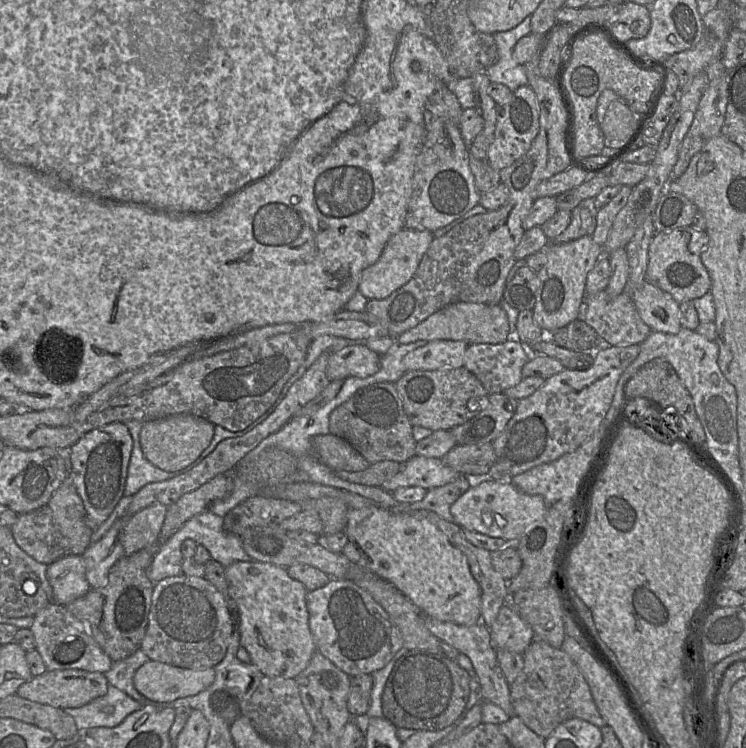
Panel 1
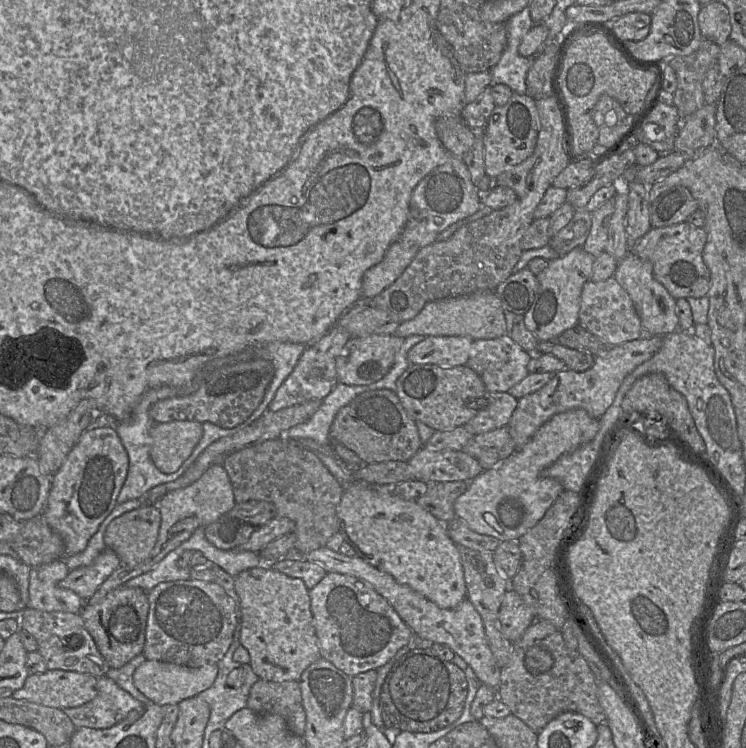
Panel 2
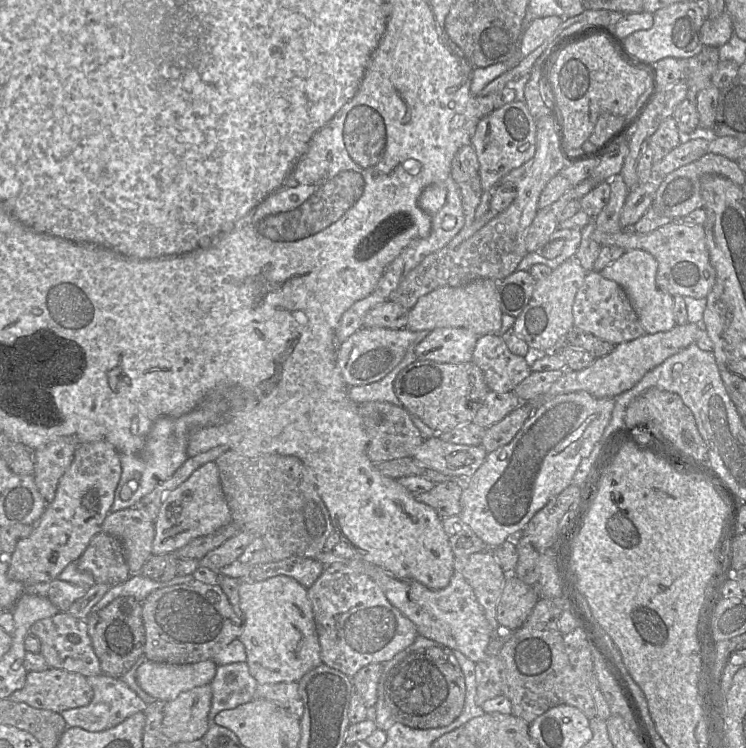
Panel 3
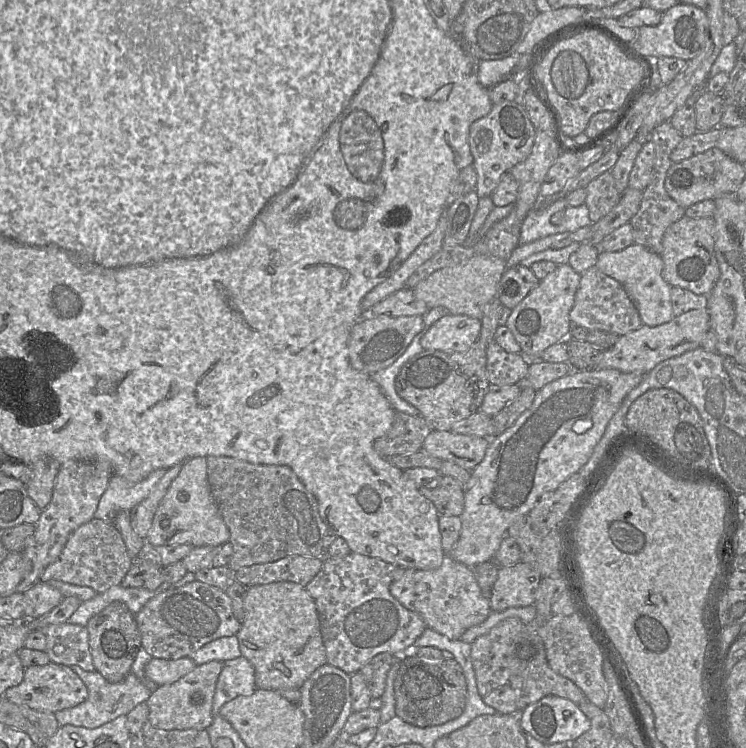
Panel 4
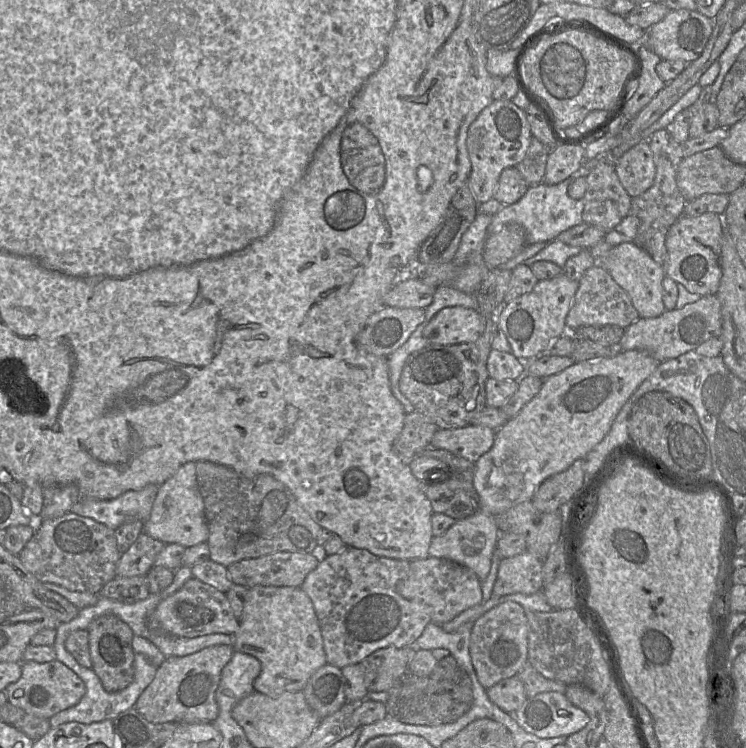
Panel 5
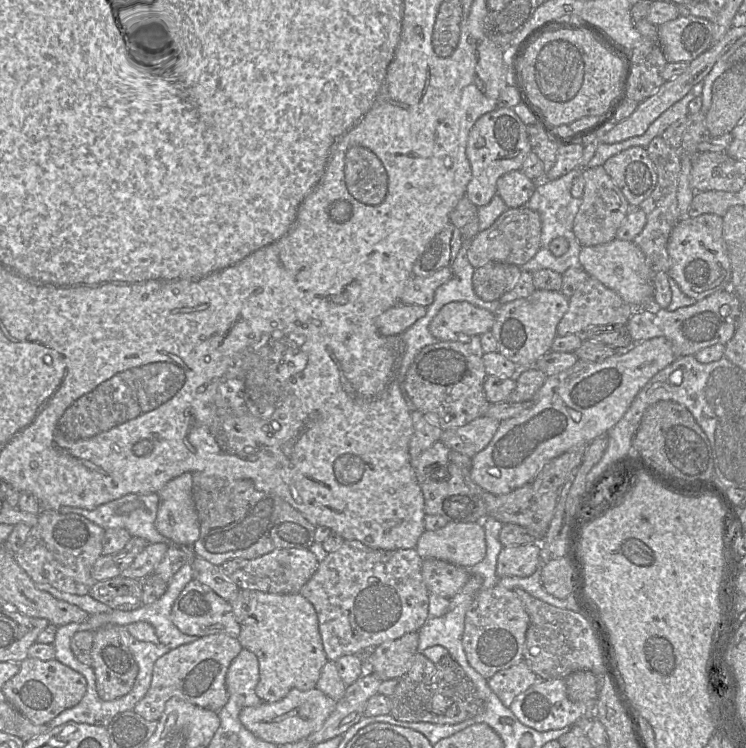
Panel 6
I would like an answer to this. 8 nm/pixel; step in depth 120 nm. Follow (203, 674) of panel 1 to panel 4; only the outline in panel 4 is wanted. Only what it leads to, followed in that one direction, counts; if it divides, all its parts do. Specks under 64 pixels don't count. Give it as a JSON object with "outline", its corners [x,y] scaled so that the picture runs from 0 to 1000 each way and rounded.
{"outline":[[[255,878],[235,882],[204,880],[194,890],[194,901],[212,917],[217,917],[233,913],[263,890]]]}

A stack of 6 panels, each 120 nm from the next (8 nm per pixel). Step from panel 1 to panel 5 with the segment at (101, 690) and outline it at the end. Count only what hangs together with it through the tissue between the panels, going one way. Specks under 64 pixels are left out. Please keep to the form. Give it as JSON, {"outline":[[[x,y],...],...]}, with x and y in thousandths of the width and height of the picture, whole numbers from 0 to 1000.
{"outline":[[[76,881],[60,886],[34,884],[28,886],[28,893],[27,908],[12,914],[5,925],[13,941],[46,957],[67,961],[102,943],[115,925],[110,908]]]}

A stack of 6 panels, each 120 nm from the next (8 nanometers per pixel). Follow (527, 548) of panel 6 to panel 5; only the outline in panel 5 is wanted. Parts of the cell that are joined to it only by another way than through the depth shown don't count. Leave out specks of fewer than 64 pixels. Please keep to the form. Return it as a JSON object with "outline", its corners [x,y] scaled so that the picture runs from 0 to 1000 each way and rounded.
{"outline":[[[709,737],[673,746],[660,797],[701,793],[714,794],[728,787],[728,749]]]}

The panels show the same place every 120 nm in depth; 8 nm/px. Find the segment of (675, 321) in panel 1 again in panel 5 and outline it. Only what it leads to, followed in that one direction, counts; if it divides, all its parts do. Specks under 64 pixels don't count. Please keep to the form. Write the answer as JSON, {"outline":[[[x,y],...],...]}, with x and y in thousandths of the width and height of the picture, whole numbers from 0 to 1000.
{"outline":[[[849,324],[832,325],[819,330],[811,341],[800,348],[819,370],[840,390],[846,404],[859,425],[877,425],[893,413],[889,404],[887,376],[893,369],[890,357],[879,352],[874,344]]]}

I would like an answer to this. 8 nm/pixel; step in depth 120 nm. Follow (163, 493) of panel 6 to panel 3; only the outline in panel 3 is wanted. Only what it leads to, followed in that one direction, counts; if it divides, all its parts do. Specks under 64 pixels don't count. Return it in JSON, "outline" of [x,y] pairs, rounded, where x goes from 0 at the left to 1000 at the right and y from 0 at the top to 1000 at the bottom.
{"outline":[[[277,618],[220,664],[206,698],[204,742],[236,738],[259,721],[283,714],[308,698],[310,684],[296,651],[292,624],[288,618]]]}

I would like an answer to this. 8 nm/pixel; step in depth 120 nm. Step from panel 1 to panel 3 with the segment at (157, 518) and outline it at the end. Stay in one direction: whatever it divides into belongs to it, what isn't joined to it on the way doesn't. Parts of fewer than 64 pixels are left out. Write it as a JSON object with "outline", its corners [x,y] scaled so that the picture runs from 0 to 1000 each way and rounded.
{"outline":[[[173,678],[145,686],[135,709],[162,723],[176,770],[188,766],[204,742],[206,698],[182,678]]]}

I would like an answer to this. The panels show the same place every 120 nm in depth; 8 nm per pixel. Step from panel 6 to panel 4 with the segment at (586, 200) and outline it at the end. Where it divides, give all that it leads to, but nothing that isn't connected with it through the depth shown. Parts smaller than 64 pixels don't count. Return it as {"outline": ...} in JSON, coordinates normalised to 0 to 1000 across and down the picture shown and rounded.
{"outline":[[[812,229],[794,241],[784,254],[784,273],[794,298],[812,289],[828,273],[834,262],[834,258],[826,253],[819,229]]]}

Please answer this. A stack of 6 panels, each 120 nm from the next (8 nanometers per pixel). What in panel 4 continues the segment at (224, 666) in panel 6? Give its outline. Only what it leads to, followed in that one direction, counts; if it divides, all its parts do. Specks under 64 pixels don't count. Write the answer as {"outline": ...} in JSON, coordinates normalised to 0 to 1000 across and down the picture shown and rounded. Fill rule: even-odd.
{"outline":[[[263,774],[198,802],[181,826],[190,866],[204,880],[224,882],[256,878],[275,861],[316,849],[323,841],[323,832],[312,821],[307,797],[295,786]],[[282,884],[264,889],[233,913],[213,917],[194,939],[201,967],[218,976],[276,976],[286,965],[284,944],[290,914],[300,885]]]}

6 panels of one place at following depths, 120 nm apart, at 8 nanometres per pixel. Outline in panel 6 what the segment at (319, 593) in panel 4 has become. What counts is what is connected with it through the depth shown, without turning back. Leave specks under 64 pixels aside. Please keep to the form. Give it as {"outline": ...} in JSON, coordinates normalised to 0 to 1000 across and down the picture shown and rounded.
{"outline":[[[461,722],[454,734],[440,739],[401,793],[424,816],[433,866],[441,884],[449,885],[461,876],[491,878],[500,866],[512,860],[564,841],[576,825],[575,791],[566,774],[566,753],[567,747],[556,733],[503,734],[480,722]]]}

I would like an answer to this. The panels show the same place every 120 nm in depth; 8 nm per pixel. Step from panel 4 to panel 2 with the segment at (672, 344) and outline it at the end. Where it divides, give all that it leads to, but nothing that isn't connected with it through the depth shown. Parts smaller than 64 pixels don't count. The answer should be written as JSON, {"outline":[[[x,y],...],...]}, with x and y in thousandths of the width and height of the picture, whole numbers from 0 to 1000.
{"outline":[[[875,448],[869,453],[853,453],[815,464],[811,471],[798,476],[790,493],[773,497],[757,492],[745,497],[727,519],[697,532],[680,568],[690,591],[690,603],[706,594],[721,574],[748,552],[782,547],[792,557],[803,560],[822,539],[838,504],[854,489],[874,479],[886,465],[887,455],[889,449]]]}

